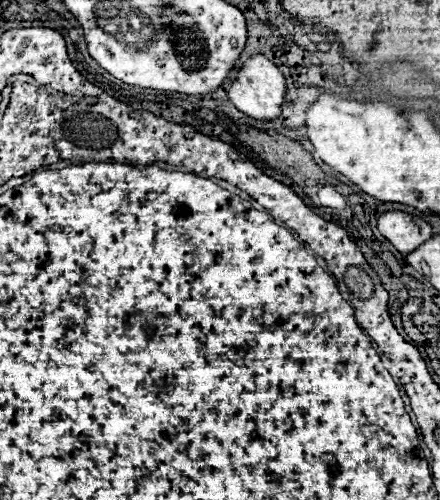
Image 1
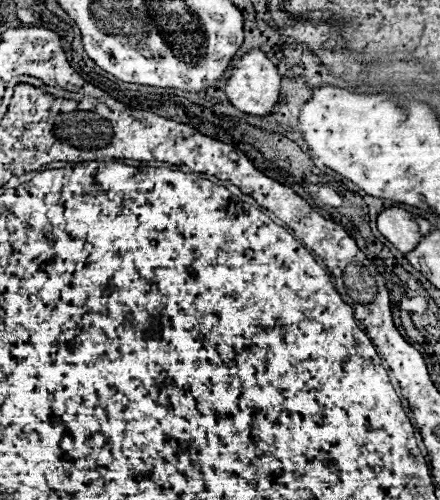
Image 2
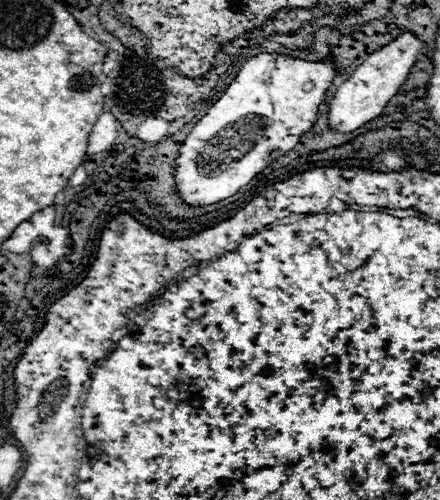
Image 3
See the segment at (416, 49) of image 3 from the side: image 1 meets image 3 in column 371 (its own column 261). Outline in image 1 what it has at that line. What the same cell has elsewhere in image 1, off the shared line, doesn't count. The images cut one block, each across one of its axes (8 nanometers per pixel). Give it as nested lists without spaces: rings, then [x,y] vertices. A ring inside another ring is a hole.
[[[256,54],[252,58],[248,58],[242,68],[238,70],[234,82],[228,86],[228,98],[230,102],[244,112],[250,118],[256,120],[276,120],[282,112],[282,104],[284,104],[284,96],[286,96],[286,78],[284,74],[262,54]]]

